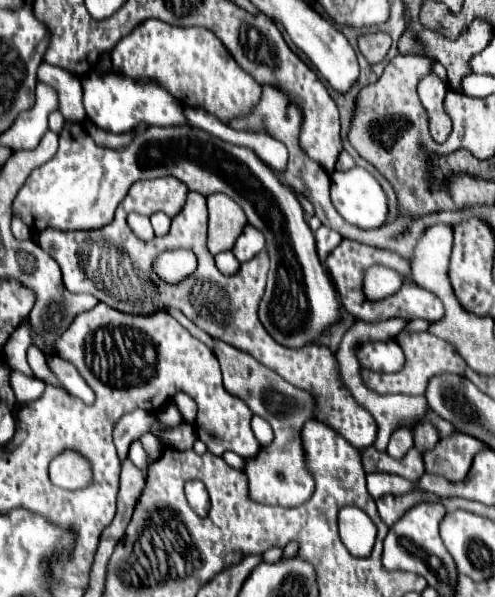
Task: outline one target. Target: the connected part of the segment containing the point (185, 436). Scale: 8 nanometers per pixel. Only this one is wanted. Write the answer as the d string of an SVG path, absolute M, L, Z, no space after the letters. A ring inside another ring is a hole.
M160 423L154 425L154 435L162 435L166 445L168 447L174 447L178 451L186 451L186 449L192 449L194 441L196 441L196 431L194 431L194 425L182 425L182 427L176 427L174 431L160 431Z

